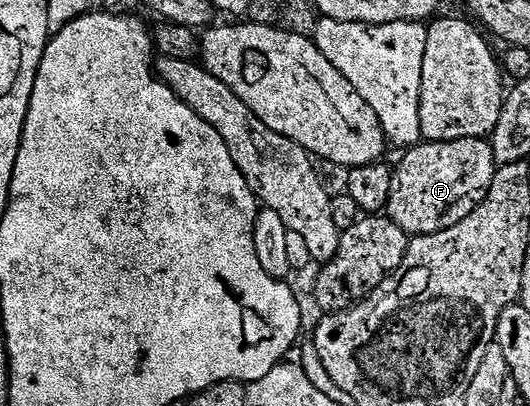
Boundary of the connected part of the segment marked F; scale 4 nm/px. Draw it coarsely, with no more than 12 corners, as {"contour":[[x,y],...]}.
{"contour":[[481,137],[420,142],[386,214],[408,236],[461,223],[498,163]]}

